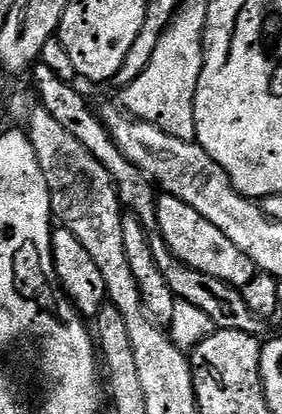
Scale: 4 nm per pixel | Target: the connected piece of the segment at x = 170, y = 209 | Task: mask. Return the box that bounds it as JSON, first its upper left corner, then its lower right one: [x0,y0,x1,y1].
[158,193,256,289]

